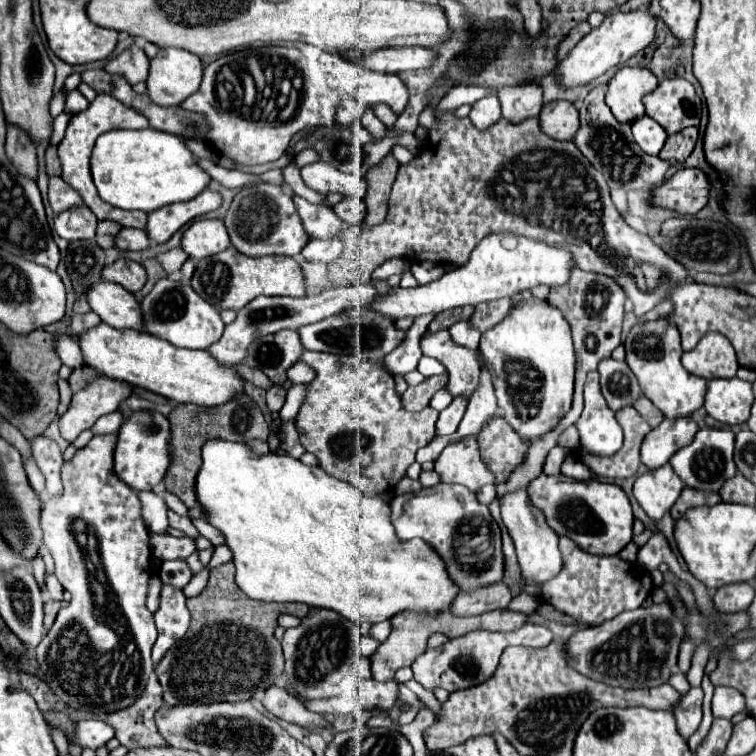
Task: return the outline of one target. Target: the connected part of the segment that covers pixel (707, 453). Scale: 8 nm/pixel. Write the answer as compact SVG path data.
M703 427L693 437L693 443L681 447L669 461L687 487L703 491L719 491L719 487L737 473L737 467L733 463L733 443L735 443L735 433L731 429Z

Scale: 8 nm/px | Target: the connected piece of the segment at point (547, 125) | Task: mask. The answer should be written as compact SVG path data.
M555 101L543 107L539 121L541 121L541 129L547 131L549 137L559 141L569 141L579 129L579 111L575 109L573 103Z

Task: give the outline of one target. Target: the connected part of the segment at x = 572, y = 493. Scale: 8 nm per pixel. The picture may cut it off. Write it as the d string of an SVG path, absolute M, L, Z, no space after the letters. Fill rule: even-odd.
M539 475L527 487L533 507L543 511L547 525L559 535L575 541L591 555L617 555L633 535L633 513L625 491L615 483L595 479L577 481L571 477Z

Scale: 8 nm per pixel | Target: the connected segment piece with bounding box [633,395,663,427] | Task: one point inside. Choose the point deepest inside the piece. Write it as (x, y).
(647, 410)

